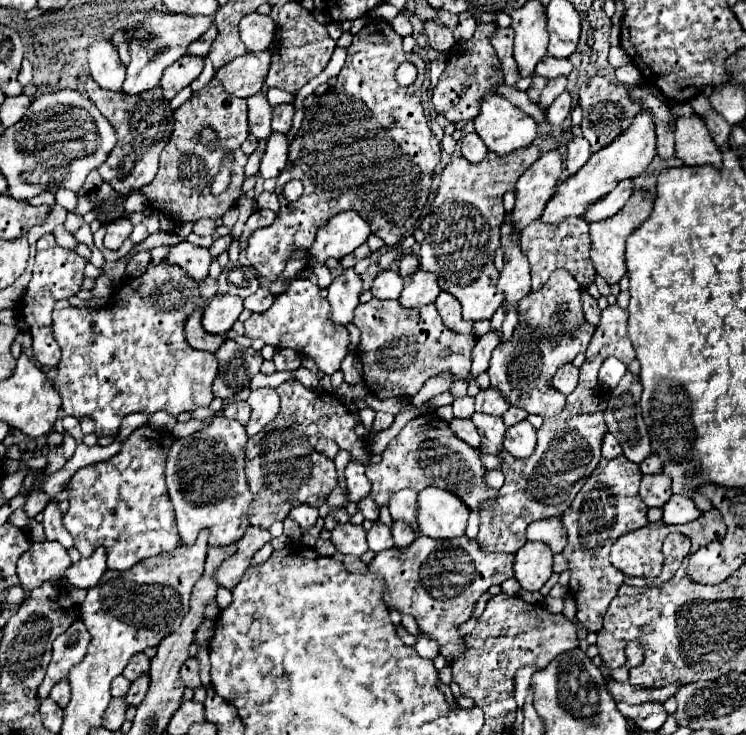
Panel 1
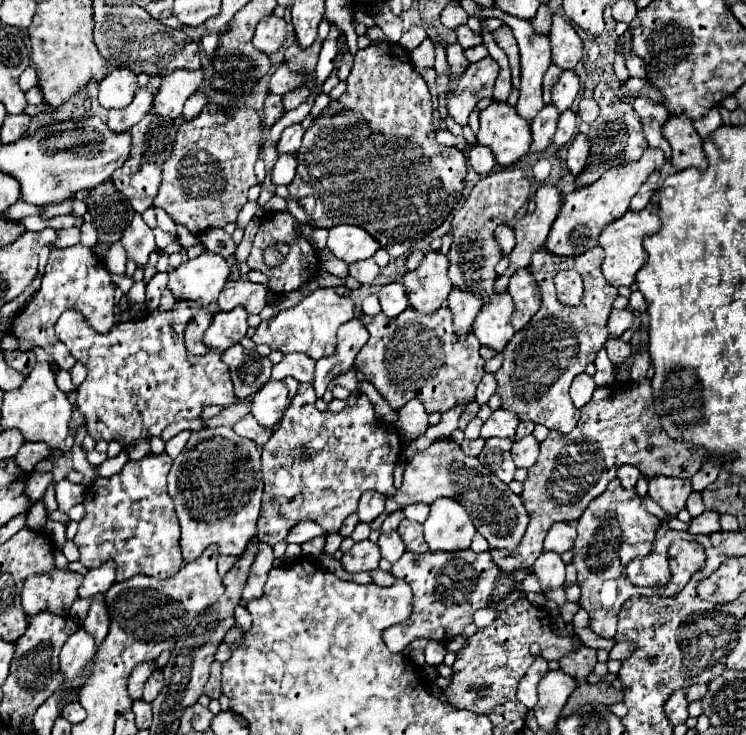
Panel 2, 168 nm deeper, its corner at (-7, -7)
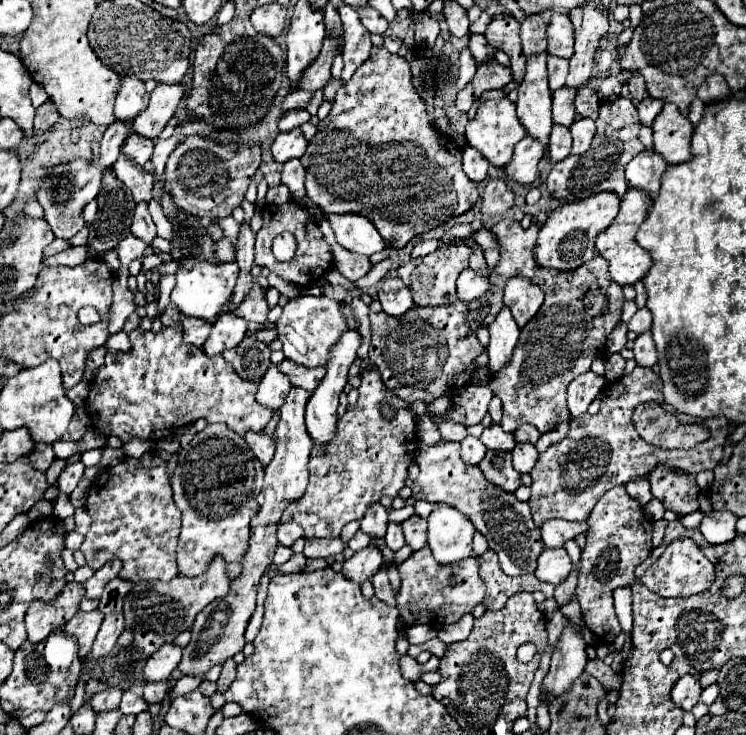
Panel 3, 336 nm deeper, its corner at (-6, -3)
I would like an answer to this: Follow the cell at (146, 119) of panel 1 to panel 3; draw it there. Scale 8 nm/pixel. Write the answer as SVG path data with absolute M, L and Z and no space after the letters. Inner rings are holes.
M120 155L117 163L113 164L113 171L127 185L127 189L133 193L135 201L149 201L151 199L151 187L153 187L153 175L145 171L141 165L126 155Z

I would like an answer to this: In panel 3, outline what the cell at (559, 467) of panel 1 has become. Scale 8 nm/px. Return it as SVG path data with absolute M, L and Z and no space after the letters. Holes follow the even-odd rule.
M635 367L635 371L619 381L619 397L607 395L601 399L601 409L597 415L581 415L569 421L569 433L559 443L549 445L531 471L531 515L537 527L547 519L561 517L567 521L585 521L599 501L599 497L615 485L625 485L633 477L643 477L651 473L657 465L675 463L675 467L687 473L701 473L713 469L723 457L723 445L729 435L729 425L725 419L715 419L717 427L711 429L711 437L689 451L667 451L651 447L635 431L631 413L635 409L635 397L663 397L661 379L653 369Z

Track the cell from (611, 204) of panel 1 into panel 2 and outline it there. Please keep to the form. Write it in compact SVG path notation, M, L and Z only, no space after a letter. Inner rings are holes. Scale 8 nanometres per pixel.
M654 171L654 173L648 177L648 181L640 187L640 191L632 197L630 209L632 209L632 211L644 209L644 207L650 203L652 195L654 195L658 189L660 189L660 171Z

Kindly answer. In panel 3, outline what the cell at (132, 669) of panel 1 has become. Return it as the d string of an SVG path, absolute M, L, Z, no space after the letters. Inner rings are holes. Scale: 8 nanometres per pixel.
M157 681L157 683L147 683L145 685L145 693L143 699L151 705L151 703L161 703L165 699L169 691L169 683L167 681Z

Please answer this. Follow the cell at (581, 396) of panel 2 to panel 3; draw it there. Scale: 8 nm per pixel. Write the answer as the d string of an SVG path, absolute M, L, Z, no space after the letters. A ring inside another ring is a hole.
M587 371L585 375L579 375L577 379L573 379L567 387L567 403L569 403L569 411L573 417L583 415L589 407L589 403L597 397L597 393L603 389L605 379Z

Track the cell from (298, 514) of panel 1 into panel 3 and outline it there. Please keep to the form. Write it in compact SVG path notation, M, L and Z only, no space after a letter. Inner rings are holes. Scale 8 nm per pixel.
M285 523L285 525L279 527L277 537L279 537L281 545L291 547L301 537L301 527L297 527L297 523Z

